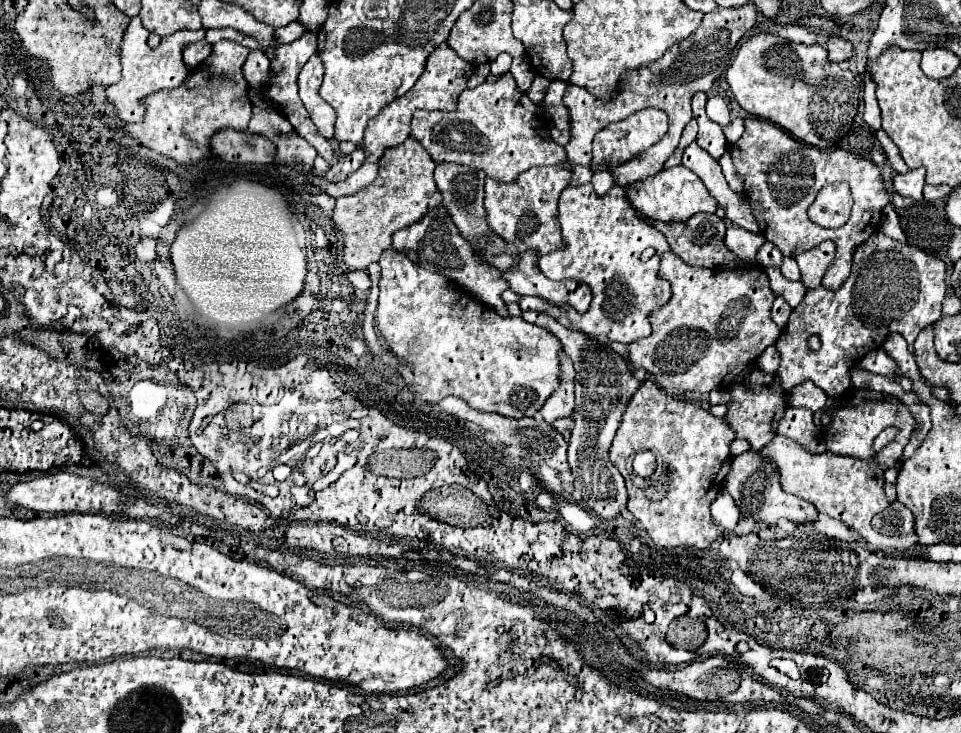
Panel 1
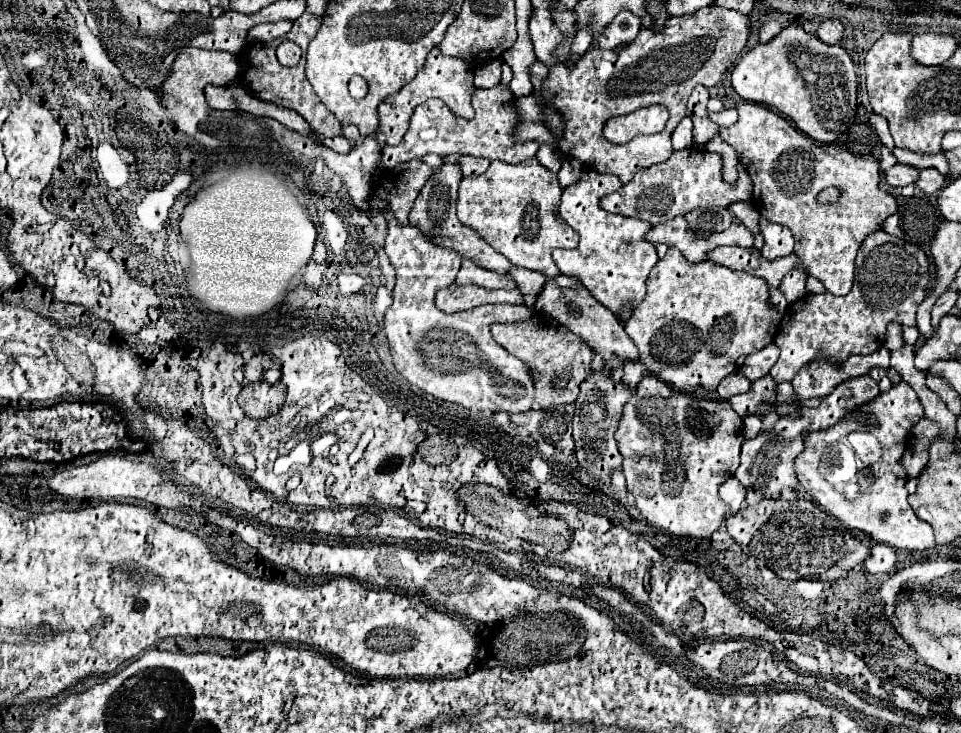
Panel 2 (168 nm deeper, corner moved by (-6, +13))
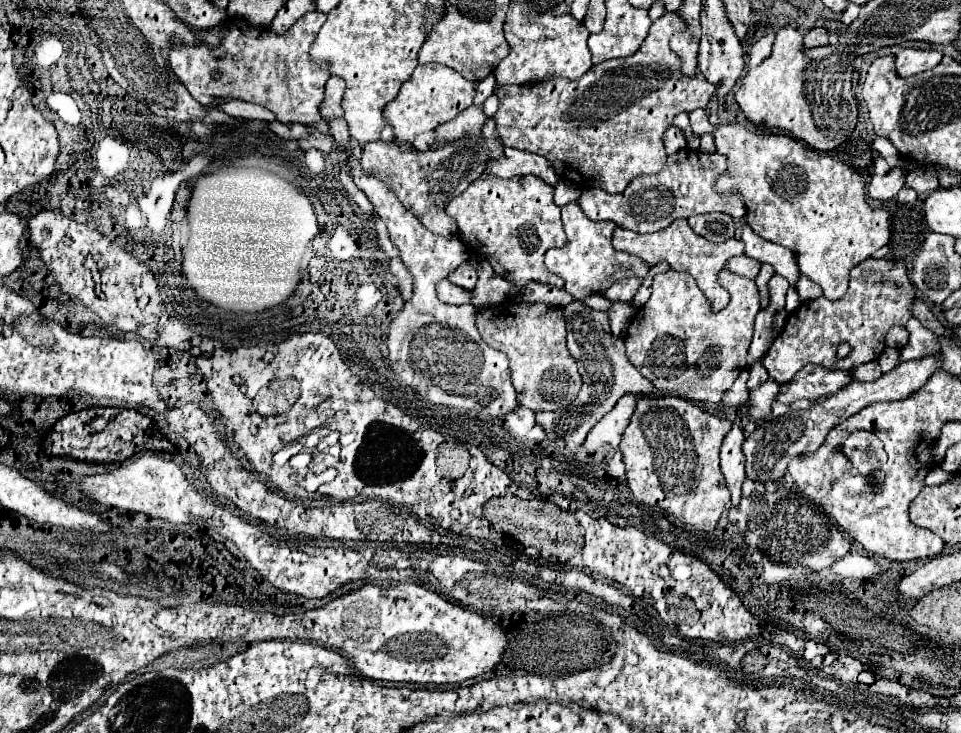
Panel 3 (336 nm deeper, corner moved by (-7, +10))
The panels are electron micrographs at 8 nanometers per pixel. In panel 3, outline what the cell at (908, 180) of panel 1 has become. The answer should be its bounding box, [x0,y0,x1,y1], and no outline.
[867,166,907,200]

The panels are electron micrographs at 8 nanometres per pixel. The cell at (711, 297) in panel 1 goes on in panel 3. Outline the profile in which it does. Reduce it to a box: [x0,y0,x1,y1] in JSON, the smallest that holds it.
[625,268,761,402]

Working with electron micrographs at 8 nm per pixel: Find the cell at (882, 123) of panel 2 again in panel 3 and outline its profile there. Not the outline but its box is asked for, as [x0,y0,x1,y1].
[873,136,900,168]

